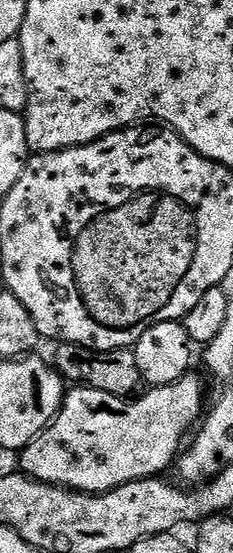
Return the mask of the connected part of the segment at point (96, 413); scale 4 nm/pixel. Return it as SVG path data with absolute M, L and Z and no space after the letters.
M189 374L181 380L175 380L173 384L152 386L147 391L139 398L128 399L122 396L105 396L102 390L93 388L73 387L65 395L60 413L52 419L47 430L19 453L19 471L43 484L56 484L74 492L93 494L109 492L135 480L151 480L164 474L167 468L169 471L176 457L180 455L186 437L202 419L206 408L206 388L204 392L203 382L195 374Z

